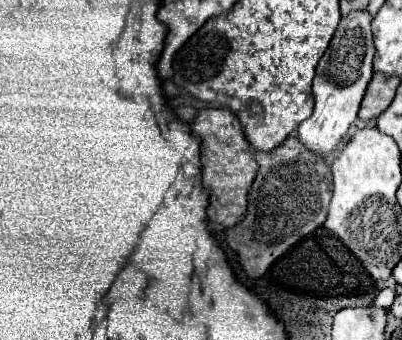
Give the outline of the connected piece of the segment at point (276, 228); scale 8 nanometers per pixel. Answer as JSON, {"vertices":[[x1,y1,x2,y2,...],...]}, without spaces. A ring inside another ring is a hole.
{"vertices":[[291,134,279,148,275,148,271,152,257,152,255,160,259,160,259,174,257,174,251,194,249,194,247,216,237,226,225,230,227,244,237,252,239,264,243,266,243,270,247,272,249,278,261,278,269,270,269,266,277,258,281,258,291,246,295,246,299,240,313,234,325,222,327,206,329,206,329,200,333,194,331,168,325,164,325,160,321,156,307,150,299,142,297,134]]}

